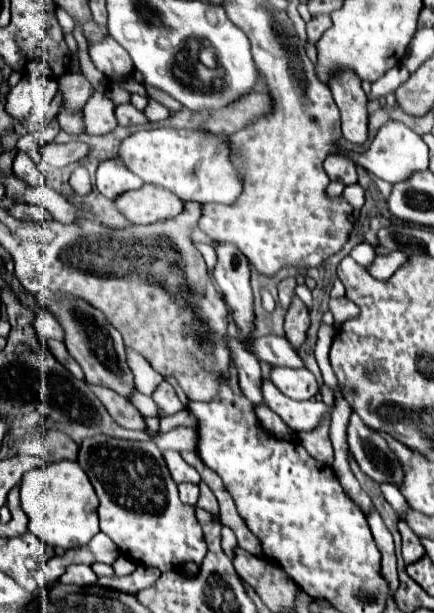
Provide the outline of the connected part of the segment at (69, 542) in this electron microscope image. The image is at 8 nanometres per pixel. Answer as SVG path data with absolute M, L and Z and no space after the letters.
M60 460L24 474L20 484L22 510L28 516L28 530L50 546L76 548L92 540L98 528L98 496L76 460Z

